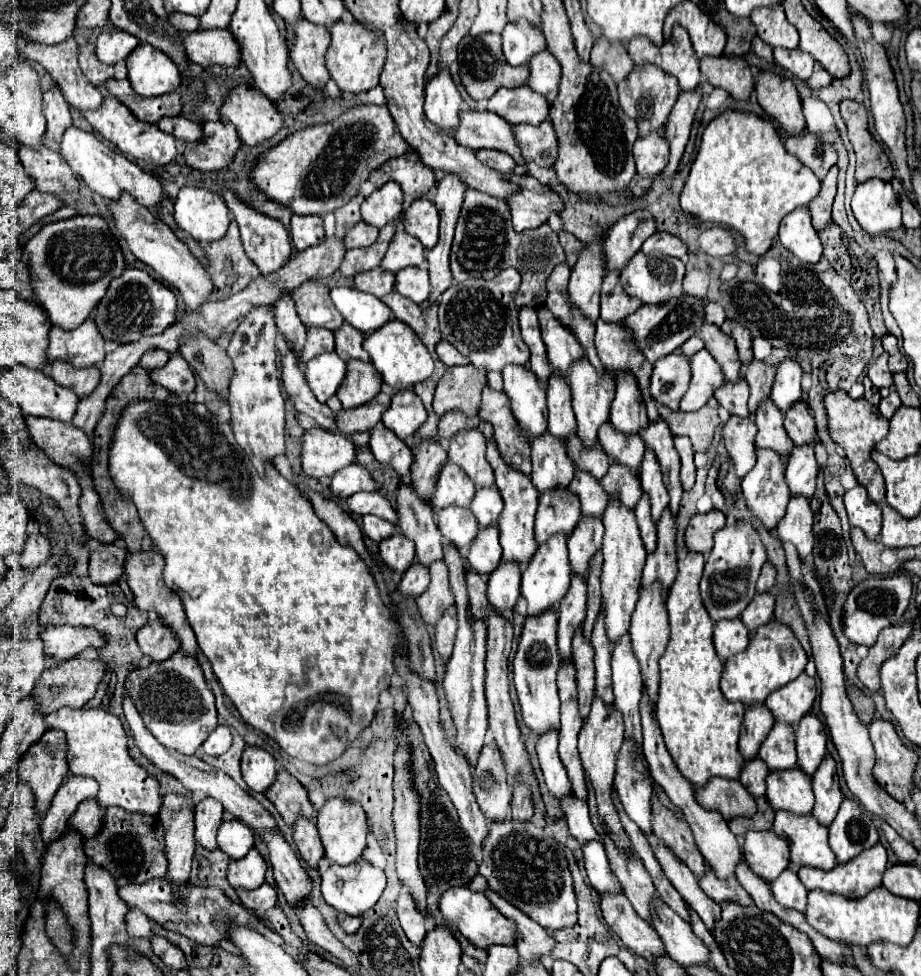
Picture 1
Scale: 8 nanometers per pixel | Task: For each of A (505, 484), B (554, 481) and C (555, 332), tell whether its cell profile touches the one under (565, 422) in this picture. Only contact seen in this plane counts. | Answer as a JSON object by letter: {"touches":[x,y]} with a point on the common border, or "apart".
{"A":"apart","B":{"touches":[555,435]},"C":{"touches":[558,373]}}

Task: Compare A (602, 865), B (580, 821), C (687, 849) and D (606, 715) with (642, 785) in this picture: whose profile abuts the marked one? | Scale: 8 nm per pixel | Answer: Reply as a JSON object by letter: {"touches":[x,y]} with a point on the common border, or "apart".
{"A":"apart","B":"apart","C":{"touches":[650,811]},"D":{"touches":[616,762]}}

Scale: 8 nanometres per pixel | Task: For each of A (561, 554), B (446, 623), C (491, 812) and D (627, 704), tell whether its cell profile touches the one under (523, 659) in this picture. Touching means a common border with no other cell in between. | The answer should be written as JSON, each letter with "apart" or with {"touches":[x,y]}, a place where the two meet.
{"A":{"touches":[542,613]},"B":"apart","C":"apart","D":"apart"}

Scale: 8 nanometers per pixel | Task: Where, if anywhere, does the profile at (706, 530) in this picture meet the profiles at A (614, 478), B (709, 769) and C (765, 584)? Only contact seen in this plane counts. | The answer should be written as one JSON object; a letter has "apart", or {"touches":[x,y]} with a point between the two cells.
{"A":"apart","B":{"touches":[697,552]},"C":"apart"}

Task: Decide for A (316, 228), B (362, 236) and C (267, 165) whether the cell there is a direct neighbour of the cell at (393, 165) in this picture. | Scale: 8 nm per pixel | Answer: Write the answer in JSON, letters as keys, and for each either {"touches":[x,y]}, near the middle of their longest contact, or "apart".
{"A":"apart","B":"apart","C":{"touches":[386,161]}}

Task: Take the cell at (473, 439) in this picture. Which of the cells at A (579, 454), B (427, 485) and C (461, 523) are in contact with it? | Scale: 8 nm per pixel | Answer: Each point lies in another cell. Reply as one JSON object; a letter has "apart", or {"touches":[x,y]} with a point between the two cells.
{"A":"apart","B":{"touches":[447,451]},"C":"apart"}

